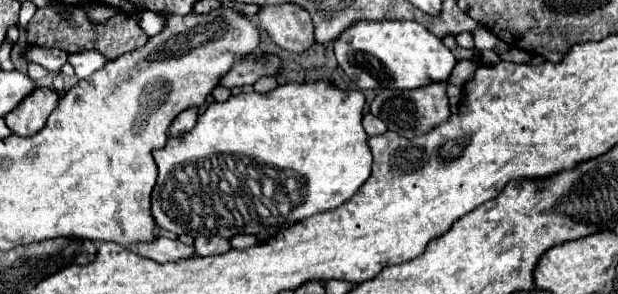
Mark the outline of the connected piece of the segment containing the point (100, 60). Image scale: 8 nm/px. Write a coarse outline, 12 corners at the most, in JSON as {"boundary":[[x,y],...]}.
{"boundary":[[99,52],[71,54],[77,78],[87,78],[107,60]]}

